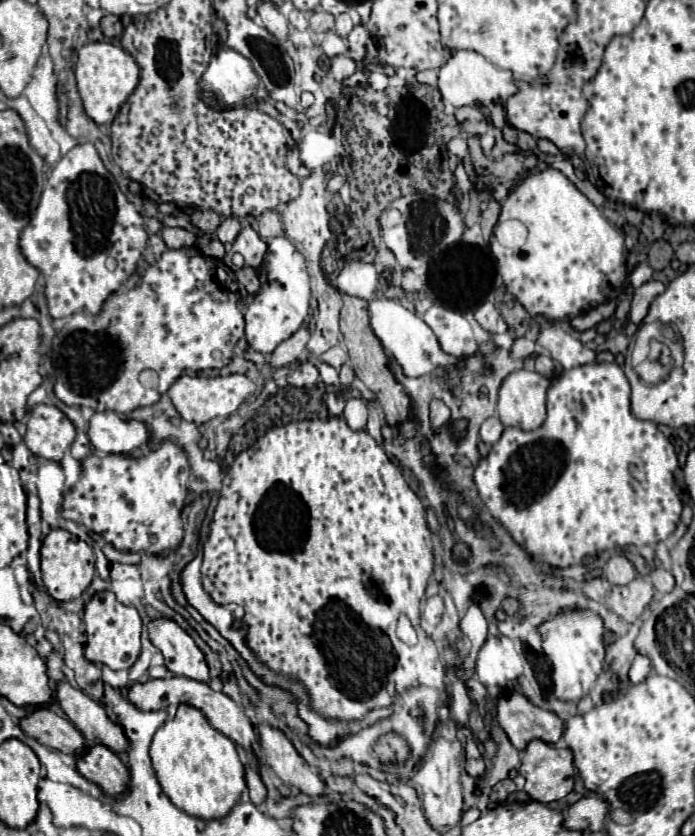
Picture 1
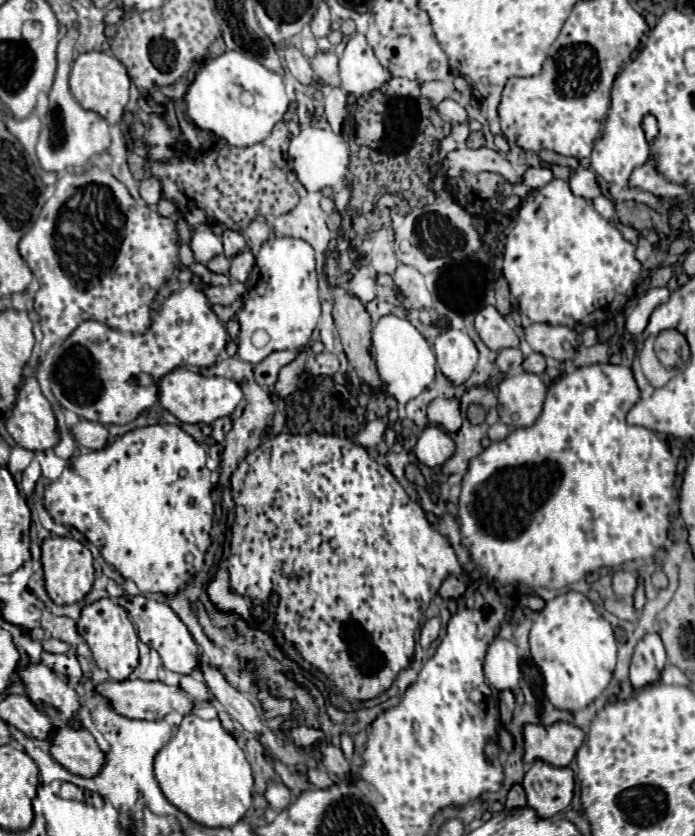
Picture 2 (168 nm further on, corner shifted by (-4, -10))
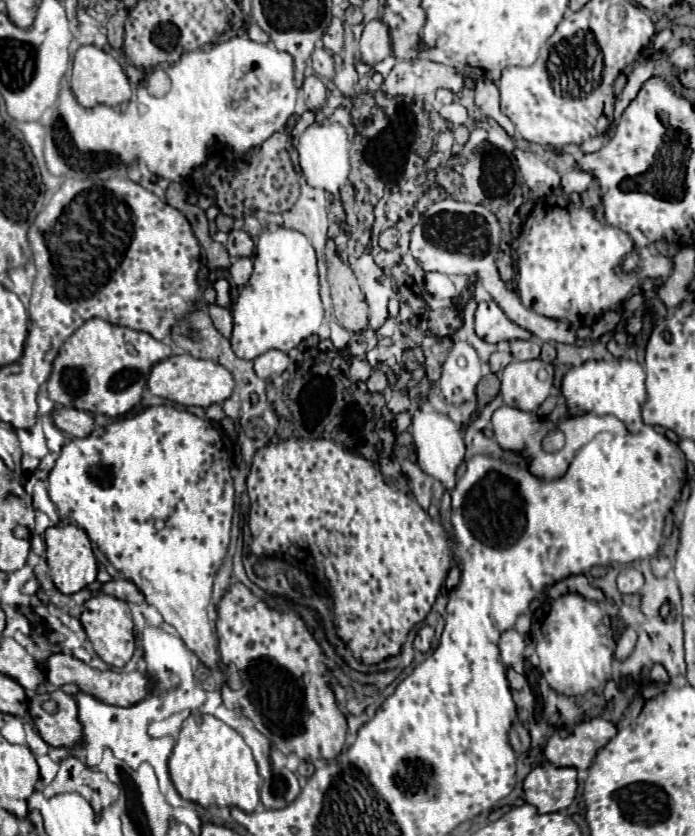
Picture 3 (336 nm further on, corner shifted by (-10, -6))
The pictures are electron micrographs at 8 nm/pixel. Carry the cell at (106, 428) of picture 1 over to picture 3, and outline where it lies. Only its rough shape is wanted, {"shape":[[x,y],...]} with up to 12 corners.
{"shape":[[66,406],[52,410],[52,422],[70,438],[94,430],[88,412]]}

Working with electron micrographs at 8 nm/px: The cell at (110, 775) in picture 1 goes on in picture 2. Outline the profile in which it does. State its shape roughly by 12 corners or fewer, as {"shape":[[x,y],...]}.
{"shape":[[76,724],[56,728],[50,756],[82,778],[98,776],[106,756]]}

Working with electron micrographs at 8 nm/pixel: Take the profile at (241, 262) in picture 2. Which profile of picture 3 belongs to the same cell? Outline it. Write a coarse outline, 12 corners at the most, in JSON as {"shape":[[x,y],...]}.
{"shape":[[234,260],[230,282],[240,288],[250,278],[252,260]]}

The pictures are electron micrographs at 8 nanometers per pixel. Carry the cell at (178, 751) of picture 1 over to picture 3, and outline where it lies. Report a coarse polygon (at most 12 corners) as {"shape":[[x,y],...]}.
{"shape":[[192,712],[170,756],[182,798],[254,812],[250,746]]}

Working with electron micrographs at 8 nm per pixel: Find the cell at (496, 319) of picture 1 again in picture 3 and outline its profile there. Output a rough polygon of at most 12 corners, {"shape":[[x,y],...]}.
{"shape":[[494,300],[478,304],[476,328],[490,344],[530,340]]}

